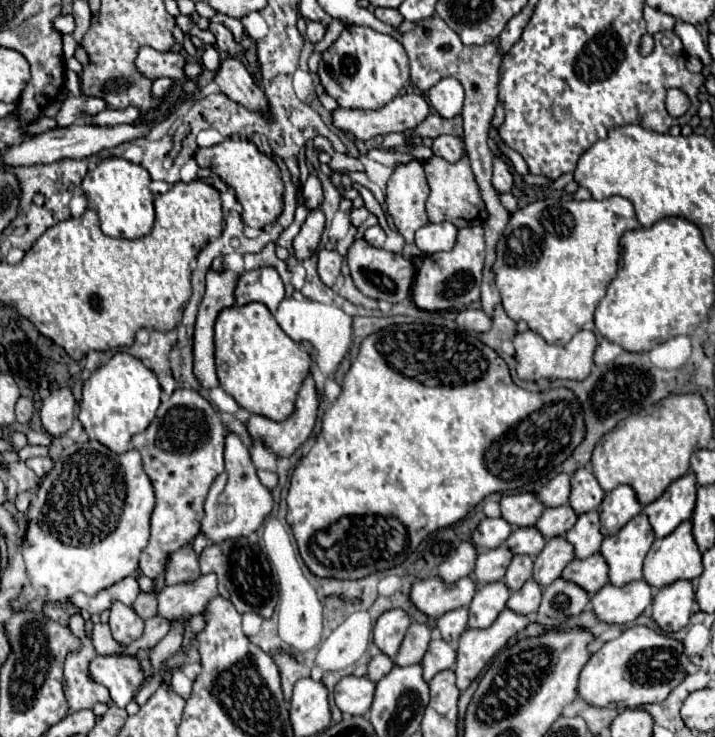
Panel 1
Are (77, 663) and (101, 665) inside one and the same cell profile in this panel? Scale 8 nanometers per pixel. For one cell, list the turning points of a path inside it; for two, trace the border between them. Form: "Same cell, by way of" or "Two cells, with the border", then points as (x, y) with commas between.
Two cells, with the border (97, 655), (88, 666), (88, 676), (90, 676), (90, 678), (94, 682), (97, 682), (99, 685), (105, 686), (109, 690), (111, 700)

